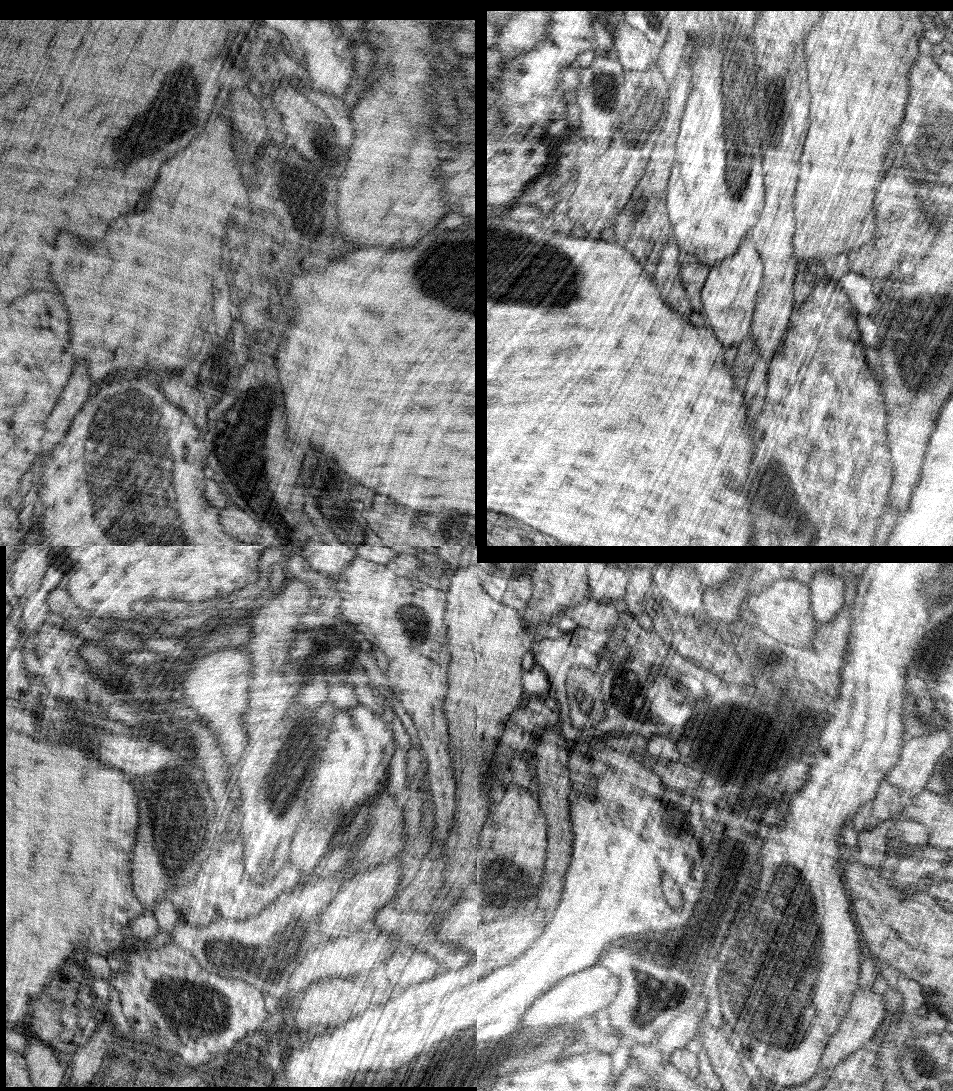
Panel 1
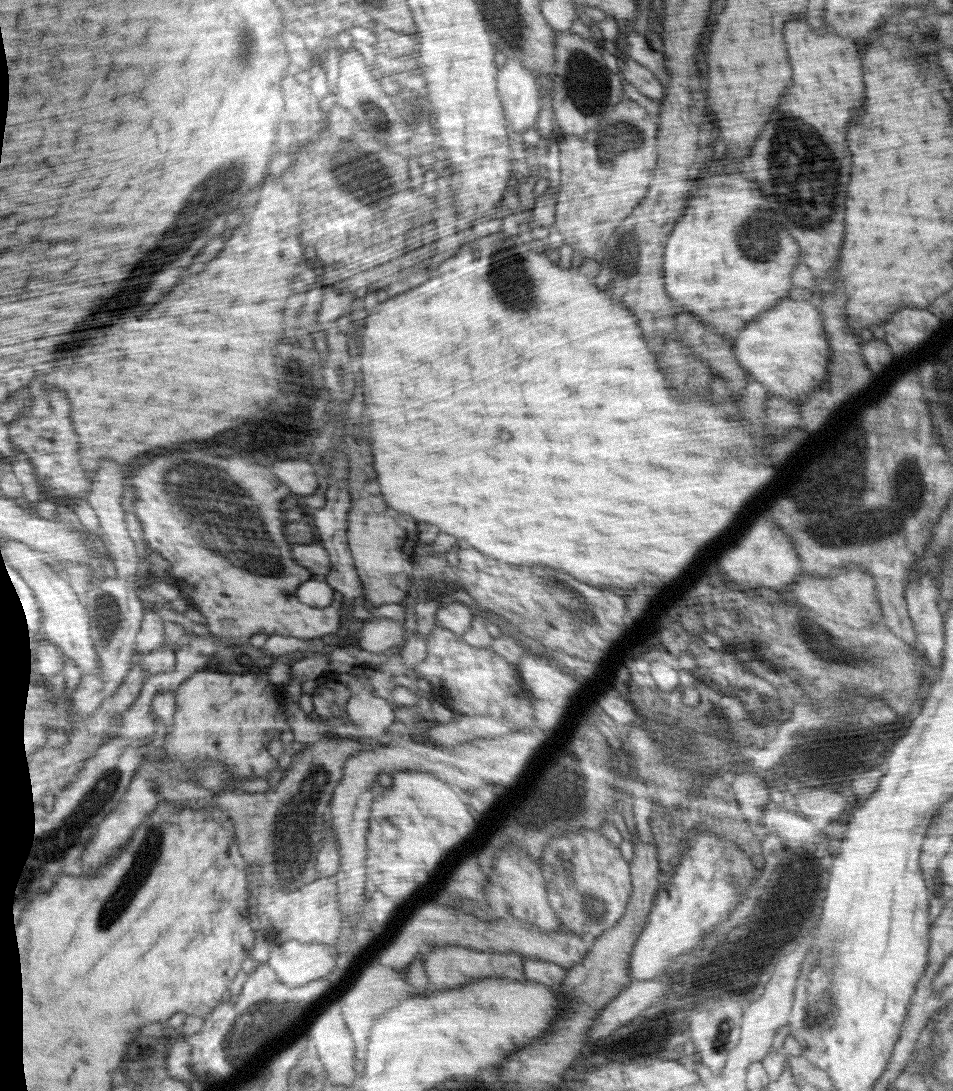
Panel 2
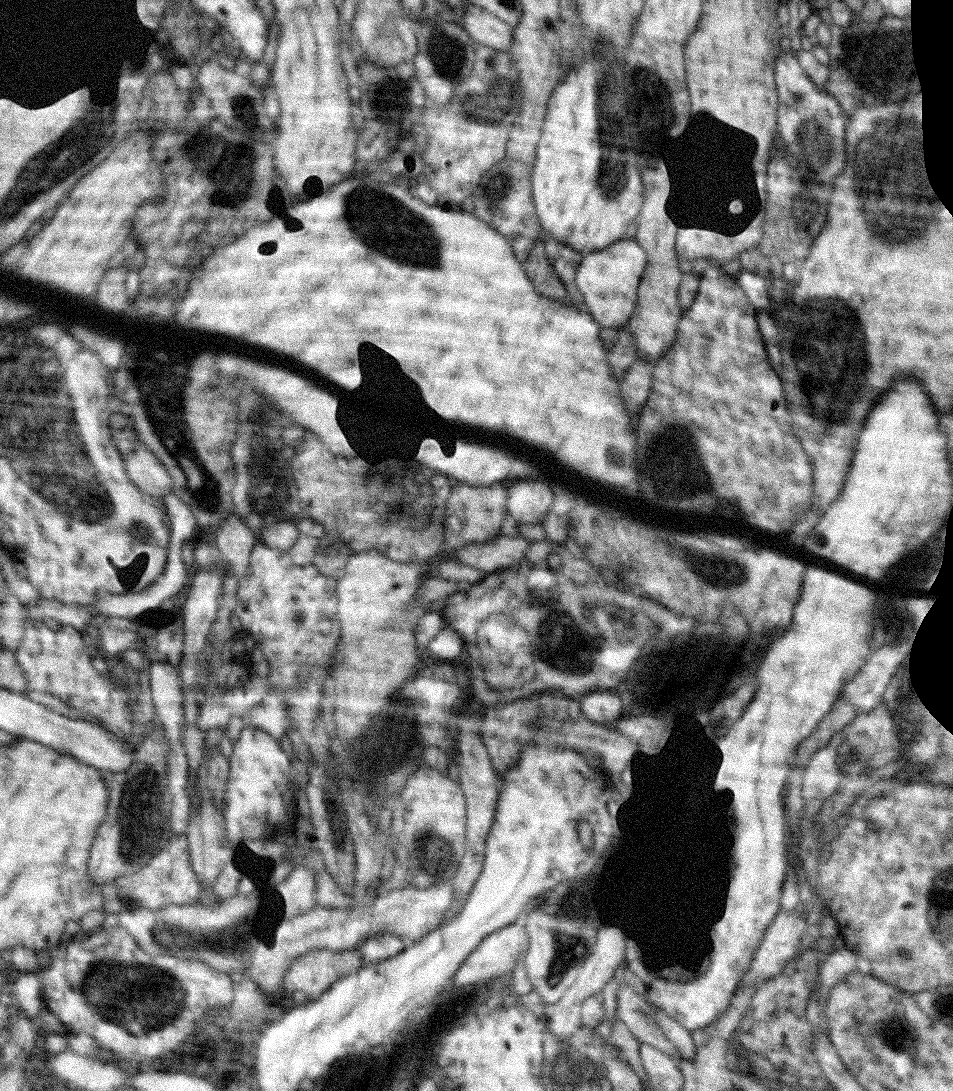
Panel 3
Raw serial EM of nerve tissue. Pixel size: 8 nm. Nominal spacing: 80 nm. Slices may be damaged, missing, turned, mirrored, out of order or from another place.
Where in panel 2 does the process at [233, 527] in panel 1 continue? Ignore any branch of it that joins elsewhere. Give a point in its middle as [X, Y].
[312, 556]

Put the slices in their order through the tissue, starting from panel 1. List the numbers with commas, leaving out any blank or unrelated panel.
1, 3, 2

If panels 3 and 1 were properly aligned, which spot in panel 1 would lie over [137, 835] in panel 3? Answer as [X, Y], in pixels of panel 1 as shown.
[177, 837]

